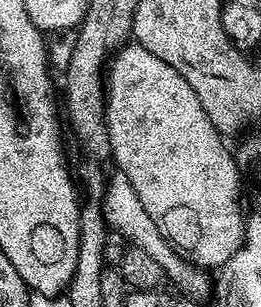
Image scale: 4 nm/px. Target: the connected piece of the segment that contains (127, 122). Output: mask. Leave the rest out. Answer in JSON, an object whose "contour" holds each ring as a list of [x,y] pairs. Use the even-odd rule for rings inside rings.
{"contour":[[[125,43],[112,55],[106,66],[106,123],[112,148],[111,160],[126,175],[130,187],[138,191],[146,215],[189,261],[208,271],[219,270],[244,242],[245,210],[240,210],[240,180],[233,150],[224,146],[225,138],[210,123],[210,115],[202,111],[194,87],[158,55],[150,55],[146,47]]]}

